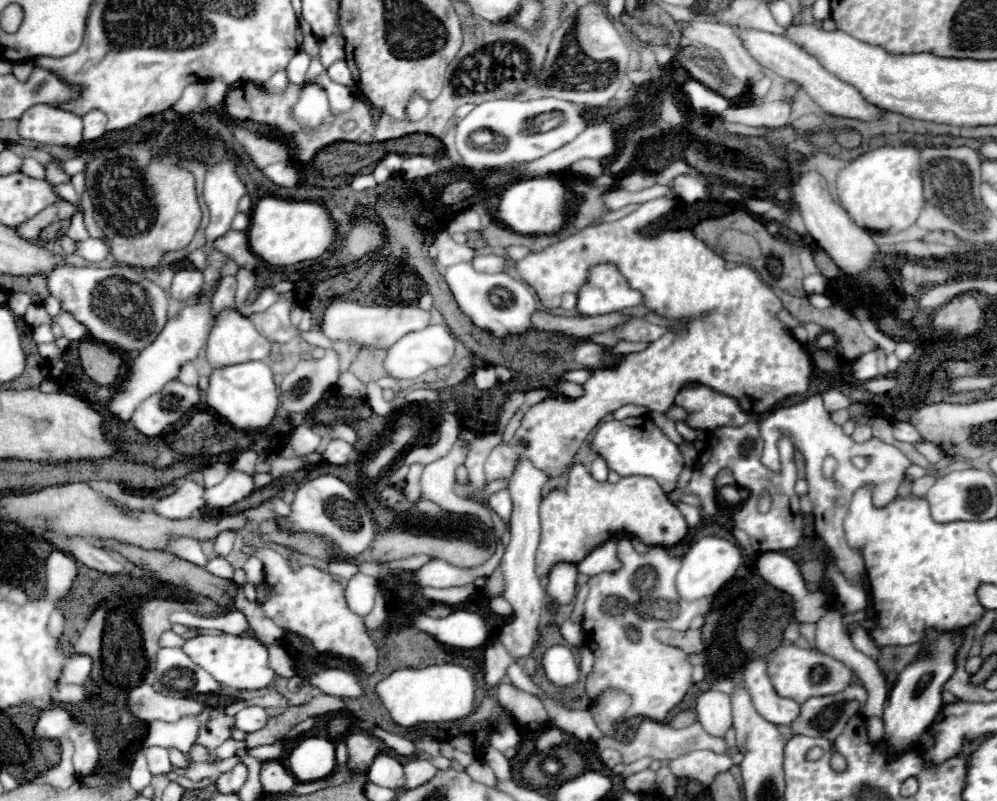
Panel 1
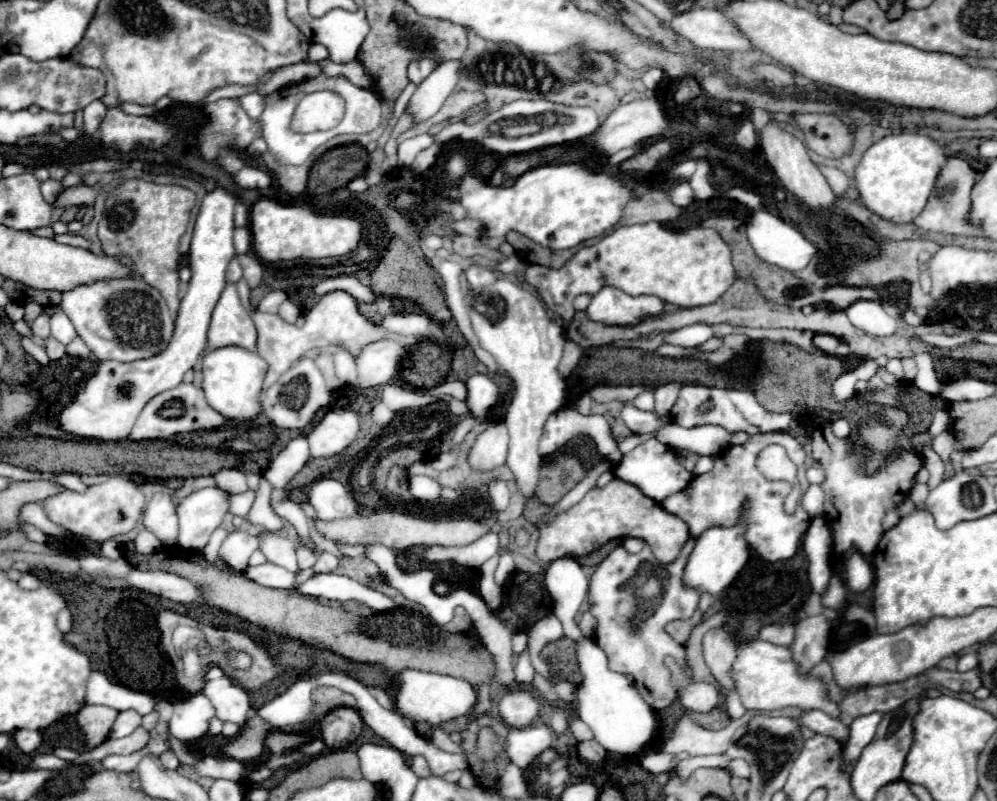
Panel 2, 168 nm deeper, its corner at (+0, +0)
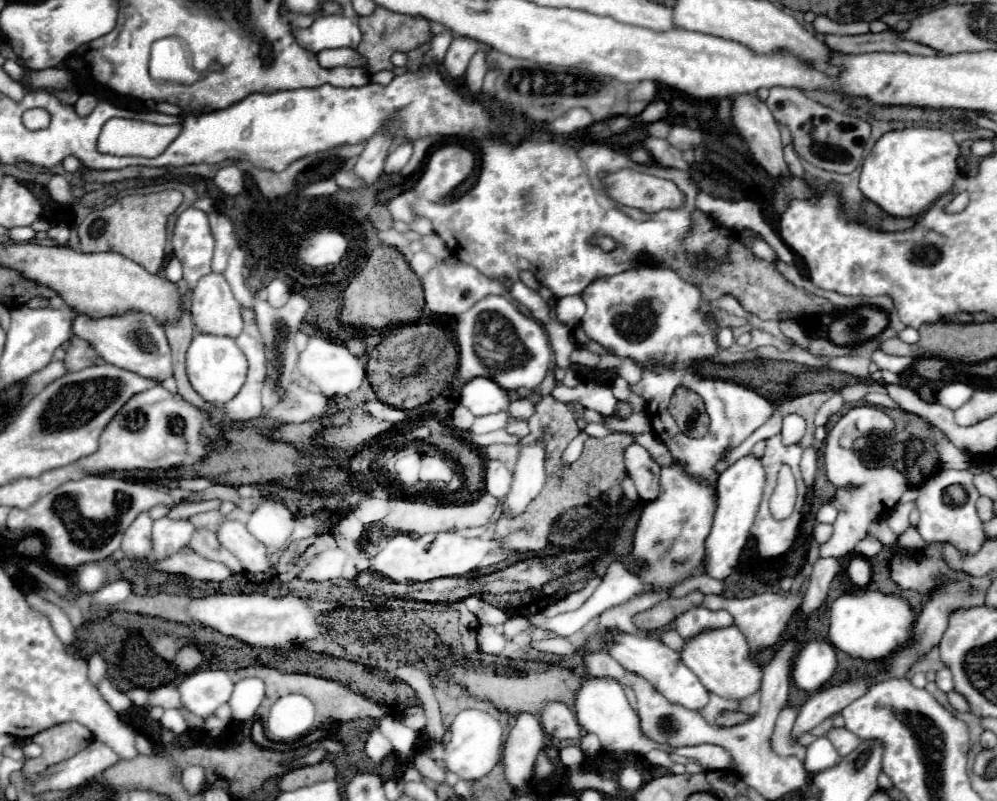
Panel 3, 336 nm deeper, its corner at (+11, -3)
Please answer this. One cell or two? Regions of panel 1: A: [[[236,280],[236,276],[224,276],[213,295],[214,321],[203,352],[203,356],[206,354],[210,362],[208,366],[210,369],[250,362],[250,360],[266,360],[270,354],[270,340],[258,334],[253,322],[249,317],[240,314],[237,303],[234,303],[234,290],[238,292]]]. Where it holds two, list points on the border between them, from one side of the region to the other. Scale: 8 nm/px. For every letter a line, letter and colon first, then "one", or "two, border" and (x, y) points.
A: two, border (237, 307), (224, 307), (214, 316)

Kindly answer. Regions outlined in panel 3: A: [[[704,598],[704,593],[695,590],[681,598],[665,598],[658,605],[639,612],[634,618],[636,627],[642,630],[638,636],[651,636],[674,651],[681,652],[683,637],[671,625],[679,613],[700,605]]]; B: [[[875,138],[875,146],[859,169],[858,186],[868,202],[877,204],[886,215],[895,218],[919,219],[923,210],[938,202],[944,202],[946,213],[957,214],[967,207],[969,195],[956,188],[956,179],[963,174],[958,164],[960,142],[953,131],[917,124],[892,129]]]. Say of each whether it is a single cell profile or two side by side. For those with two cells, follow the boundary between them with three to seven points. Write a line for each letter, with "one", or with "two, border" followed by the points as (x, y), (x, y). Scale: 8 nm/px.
A: two, border (671, 626), (656, 629), (642, 630)
B: one

